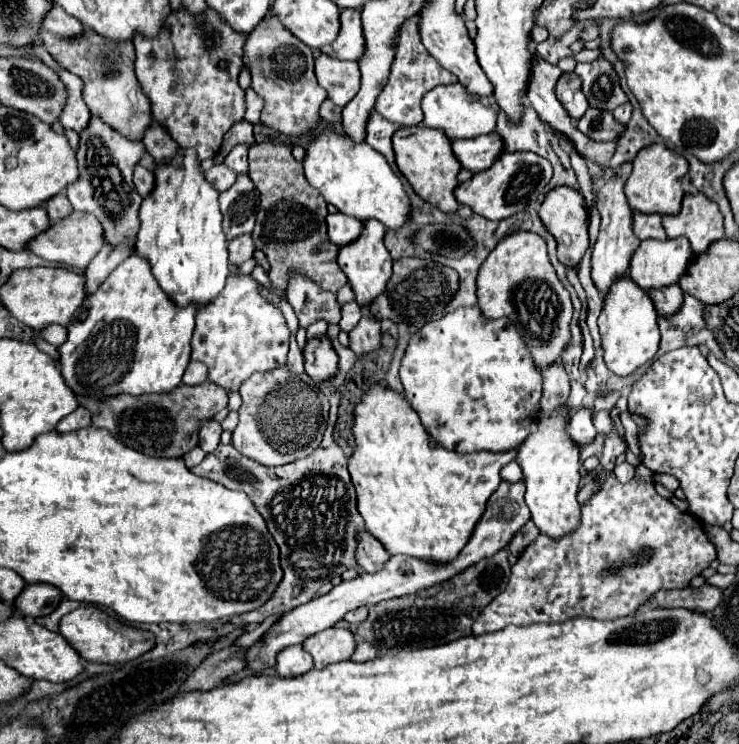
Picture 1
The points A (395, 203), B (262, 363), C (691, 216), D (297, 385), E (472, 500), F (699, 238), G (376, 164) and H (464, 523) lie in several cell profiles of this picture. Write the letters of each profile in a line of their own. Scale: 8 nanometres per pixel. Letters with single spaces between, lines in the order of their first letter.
A G
B
C F
D
E H

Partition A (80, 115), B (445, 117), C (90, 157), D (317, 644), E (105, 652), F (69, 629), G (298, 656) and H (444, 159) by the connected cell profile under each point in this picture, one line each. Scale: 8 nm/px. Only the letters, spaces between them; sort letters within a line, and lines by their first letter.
A
B
C
D
E F
G
H

